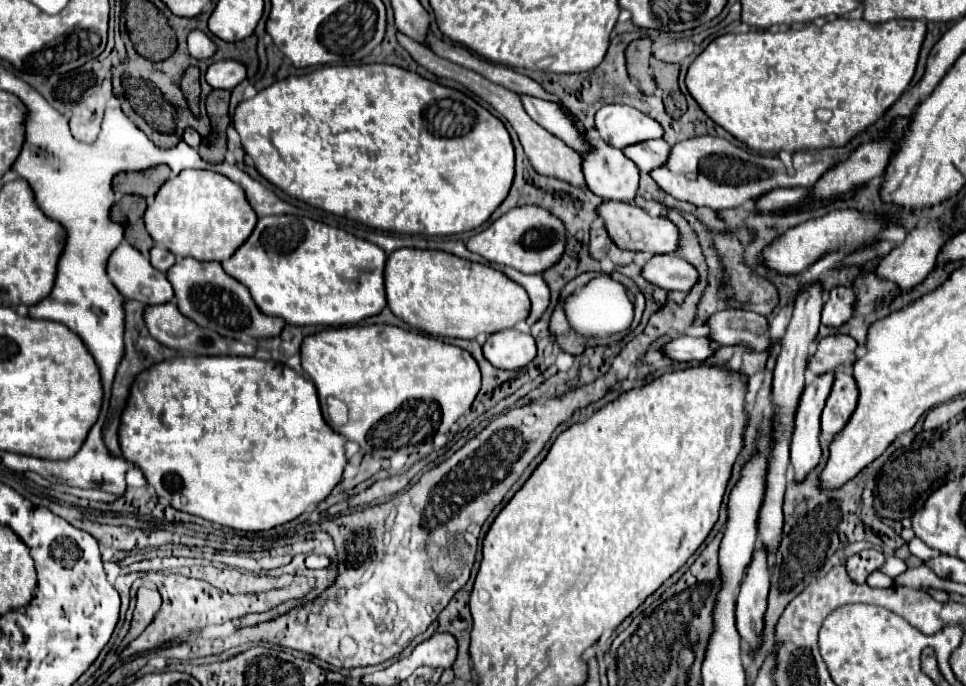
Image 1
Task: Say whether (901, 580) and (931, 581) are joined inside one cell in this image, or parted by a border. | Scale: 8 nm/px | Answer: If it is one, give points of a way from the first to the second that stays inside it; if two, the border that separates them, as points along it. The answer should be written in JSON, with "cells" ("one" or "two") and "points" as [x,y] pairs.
{"cells":"one","points":[[902,579]]}

